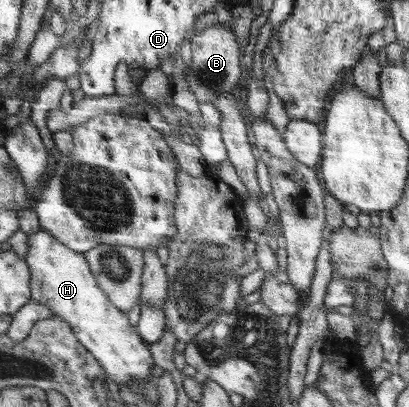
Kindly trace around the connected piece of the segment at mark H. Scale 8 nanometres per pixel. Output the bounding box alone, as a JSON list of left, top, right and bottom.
[25,228,152,385]

